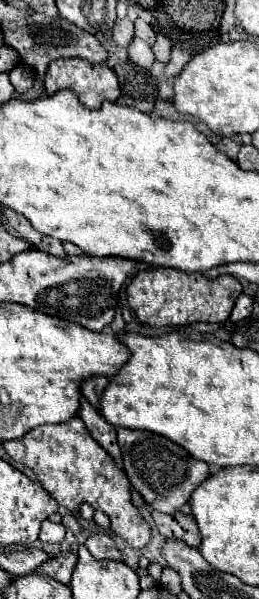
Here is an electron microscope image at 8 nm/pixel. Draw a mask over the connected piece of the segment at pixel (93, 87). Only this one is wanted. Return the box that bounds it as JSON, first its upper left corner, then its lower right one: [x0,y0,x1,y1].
[45,59,121,109]

